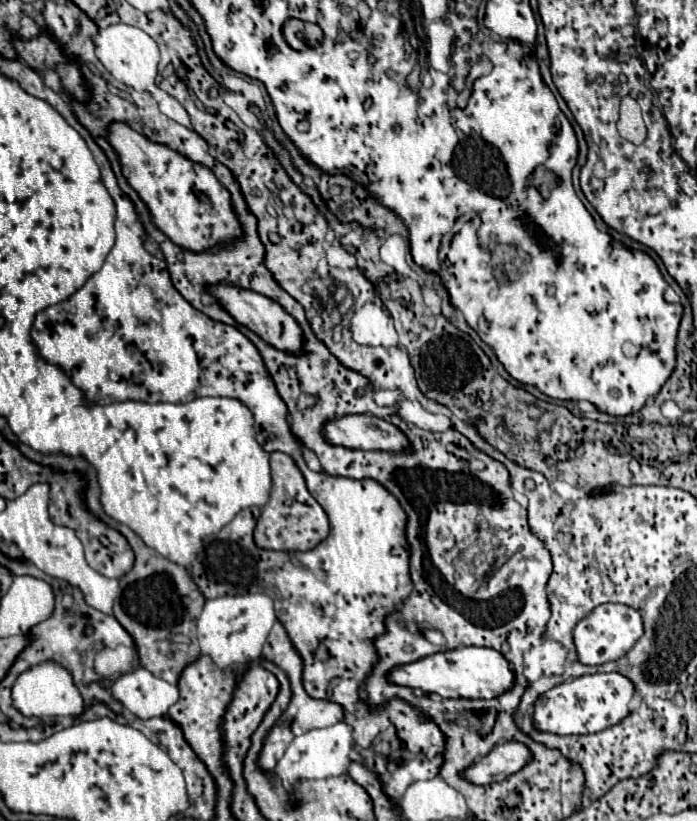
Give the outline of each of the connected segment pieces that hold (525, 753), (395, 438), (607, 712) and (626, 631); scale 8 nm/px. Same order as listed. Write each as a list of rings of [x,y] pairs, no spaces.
[[[517,741],[499,743],[483,759],[471,763],[463,777],[473,785],[489,785],[517,773],[529,761],[529,749]]]
[[[343,415],[323,425],[323,437],[331,445],[363,451],[401,451],[407,437],[385,419],[375,415]]]
[[[595,673],[595,675],[575,677],[571,681],[555,685],[553,689],[549,689],[547,693],[537,697],[537,701],[533,703],[533,725],[539,731],[555,733],[555,735],[587,735],[587,733],[597,733],[597,731],[603,731],[603,729],[619,723],[629,713],[627,703],[631,701],[633,693],[635,693],[633,683],[627,677],[619,675],[619,673]]]
[[[603,603],[599,607],[595,607],[587,617],[583,617],[575,629],[573,629],[573,643],[577,649],[577,659],[583,665],[603,665],[607,661],[613,661],[621,655],[625,655],[633,641],[637,641],[637,637],[641,637],[641,615],[627,607],[627,605],[619,605],[619,603]]]

